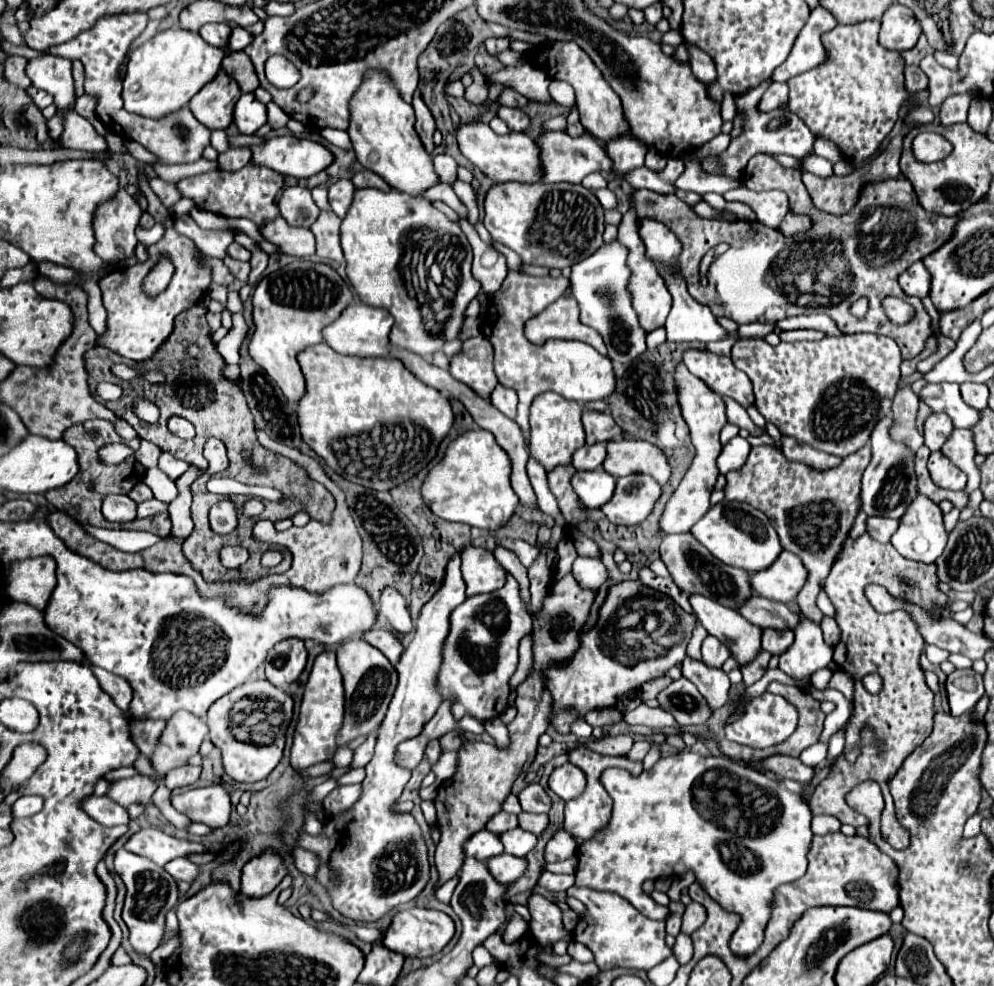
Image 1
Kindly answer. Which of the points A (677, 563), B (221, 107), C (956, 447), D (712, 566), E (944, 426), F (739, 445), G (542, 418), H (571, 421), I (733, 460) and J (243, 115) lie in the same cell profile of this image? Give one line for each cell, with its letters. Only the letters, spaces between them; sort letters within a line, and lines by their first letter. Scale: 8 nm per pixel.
A D
B
C
E
F I
G H
J

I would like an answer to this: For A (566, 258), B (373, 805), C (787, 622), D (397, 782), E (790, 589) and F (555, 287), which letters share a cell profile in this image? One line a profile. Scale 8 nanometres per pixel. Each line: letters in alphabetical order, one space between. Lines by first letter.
A
B D
C
E
F

